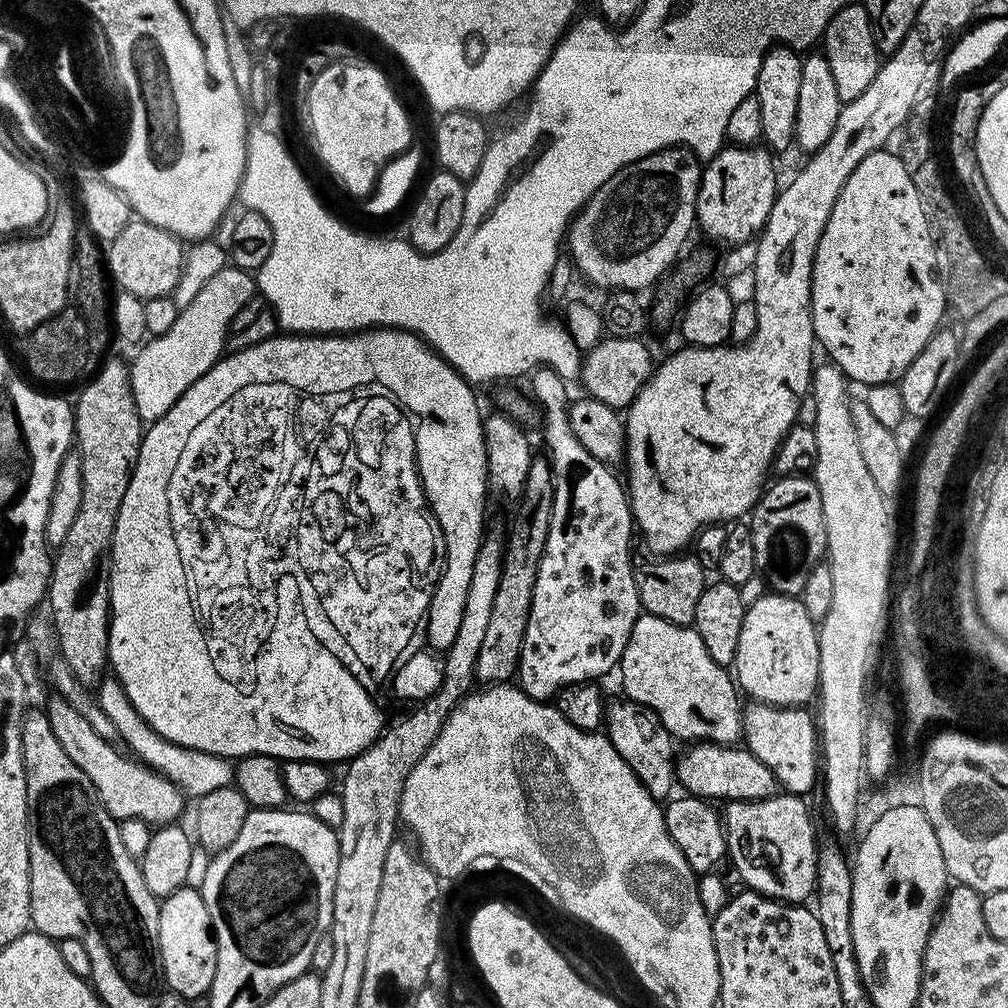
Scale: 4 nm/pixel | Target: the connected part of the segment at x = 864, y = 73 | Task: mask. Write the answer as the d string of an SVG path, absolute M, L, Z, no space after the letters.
M849 2L842 10L838 10L838 14L834 14L834 18L824 30L823 44L823 59L830 66L830 74L834 74L838 98L842 102L858 99L876 77L882 63L882 53L876 43L872 19L863 3Z

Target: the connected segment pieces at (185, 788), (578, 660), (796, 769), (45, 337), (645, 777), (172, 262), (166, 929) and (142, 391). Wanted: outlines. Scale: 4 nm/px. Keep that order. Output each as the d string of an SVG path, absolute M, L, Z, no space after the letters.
M105 675L97 684L96 699L100 708L118 729L121 743L123 745L125 743L141 763L179 786L180 791L187 797L199 798L212 790L229 787L233 783L235 769L225 757L182 747L180 744L174 744L168 739L161 738L134 710L133 704L129 702L128 695L126 695L120 681L113 675Z
M541 366L531 373L532 380L531 395L539 404L542 412L542 431L544 430L544 440L548 443L547 459L550 461L553 469L568 468L564 476L555 477L556 489L554 490L554 502L552 503L552 517L550 518L550 530L546 538L544 553L538 566L538 578L534 582L534 598L530 606L530 622L526 622L526 638L522 642L522 654L520 655L520 670L518 673L519 687L532 700L548 702L559 693L565 684L586 684L599 681L600 676L610 670L611 667L619 665L622 654L626 650L626 642L630 638L630 630L634 622L642 614L640 607L640 595L636 585L636 573L634 563L632 564L632 532L634 536L634 521L632 519L632 506L628 498L625 485L611 472L613 470L607 463L600 461L594 455L587 452L582 442L571 432L570 418L568 417L568 408L570 395L568 396L569 385L562 379L553 368Z
M752 702L743 709L743 743L748 751L766 762L785 793L807 794L818 784L818 769L822 760L818 755L818 724L807 707L777 708L775 704Z
M80 234L76 238L72 254L72 273L68 279L70 302L50 319L39 321L23 337L25 340L20 352L24 355L25 366L28 367L27 375L33 381L79 385L101 367L100 355L108 344L108 332L110 336L110 291L104 285L106 272L102 267L102 252L96 249L95 242L91 240L93 237L88 236Z
M612 698L607 701L604 710L603 727L606 729L608 741L614 746L614 750L618 750L618 754L622 754L630 770L634 770L640 784L646 786L646 790L654 799L667 801L673 795L672 788L677 787L678 744L660 721L660 715L643 708L633 700Z
M144 220L128 221L115 235L108 252L106 266L109 275L120 284L119 289L132 293L140 299L171 295L181 276L184 246L172 232L162 230Z
M185 886L169 891L160 904L158 936L154 941L158 949L159 971L167 987L185 1000L195 1001L195 996L207 997L214 982L216 965L216 937L212 935L210 910L202 902L202 894L195 887Z
M227 266L202 286L198 296L188 306L177 311L176 321L174 326L170 326L170 330L166 330L161 336L151 337L139 349L141 352L130 360L128 377L132 383L134 402L141 421L151 422L165 416L170 406L174 406L174 402L178 402L178 398L182 398L182 394L186 394L186 390L190 390L190 386L198 382L198 378L202 378L202 374L206 374L206 370L210 370L225 355L232 319L236 317L238 310L242 310L242 306L246 306L253 299L256 291L256 281L245 269Z

